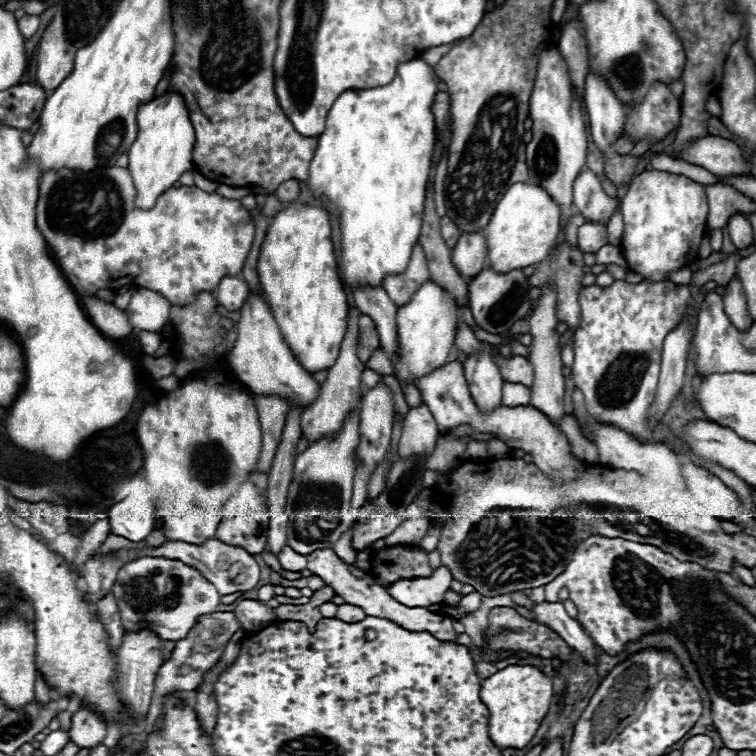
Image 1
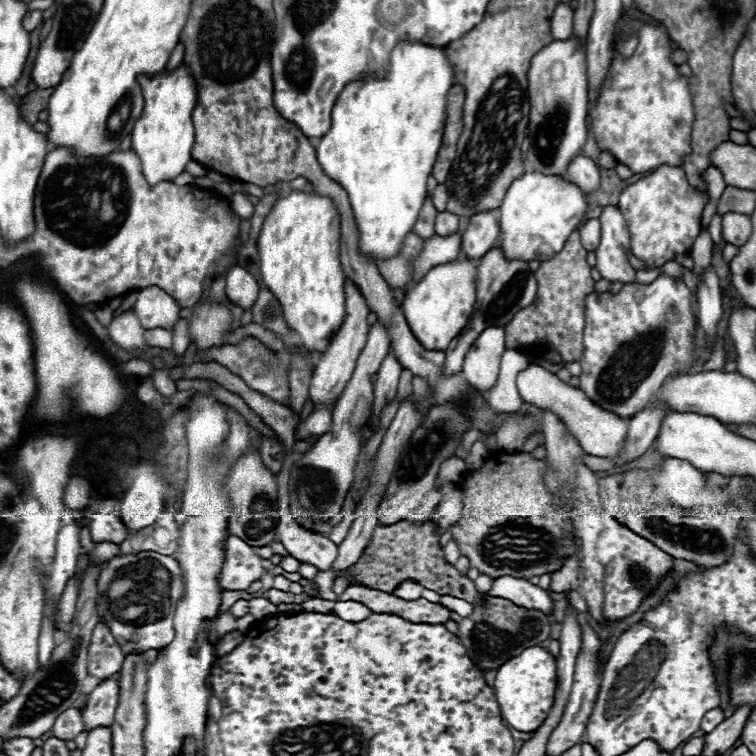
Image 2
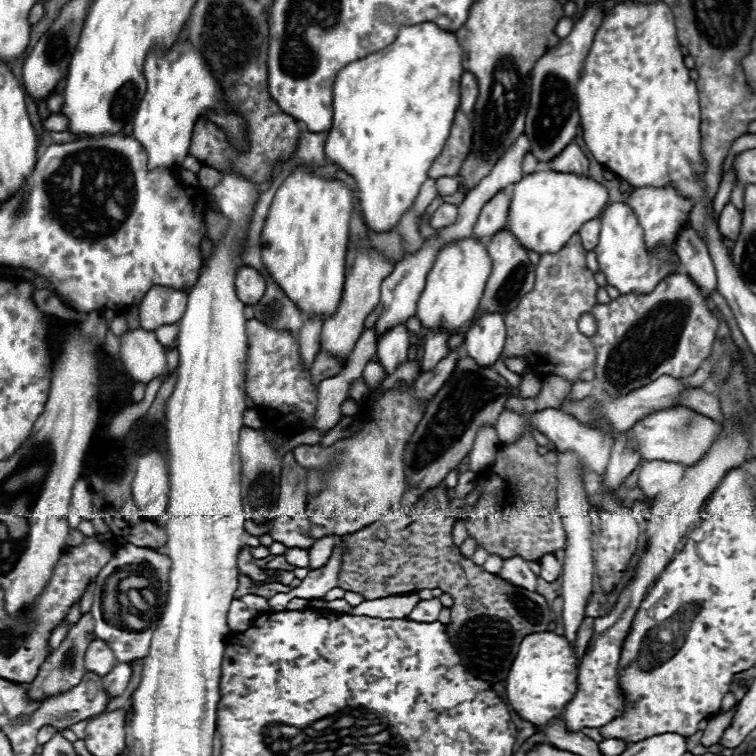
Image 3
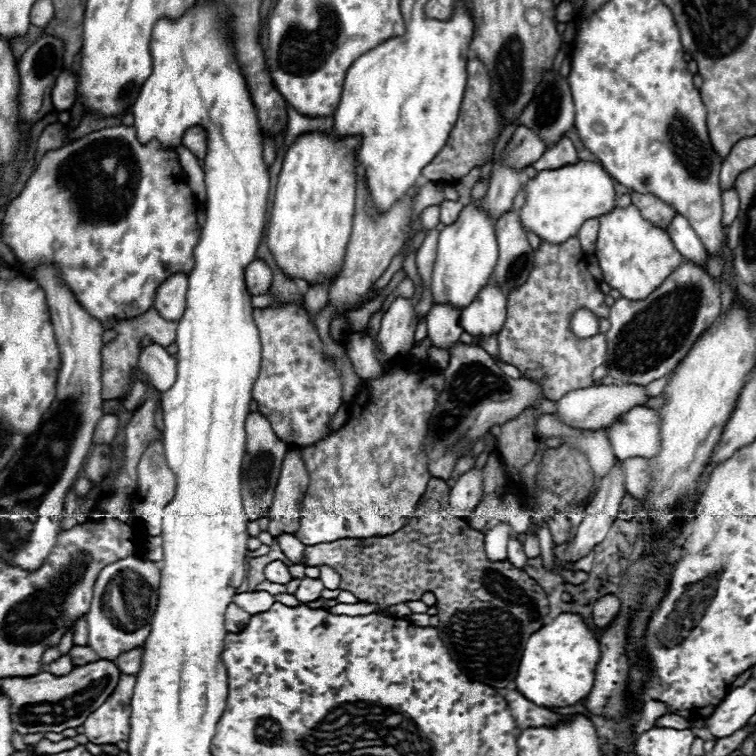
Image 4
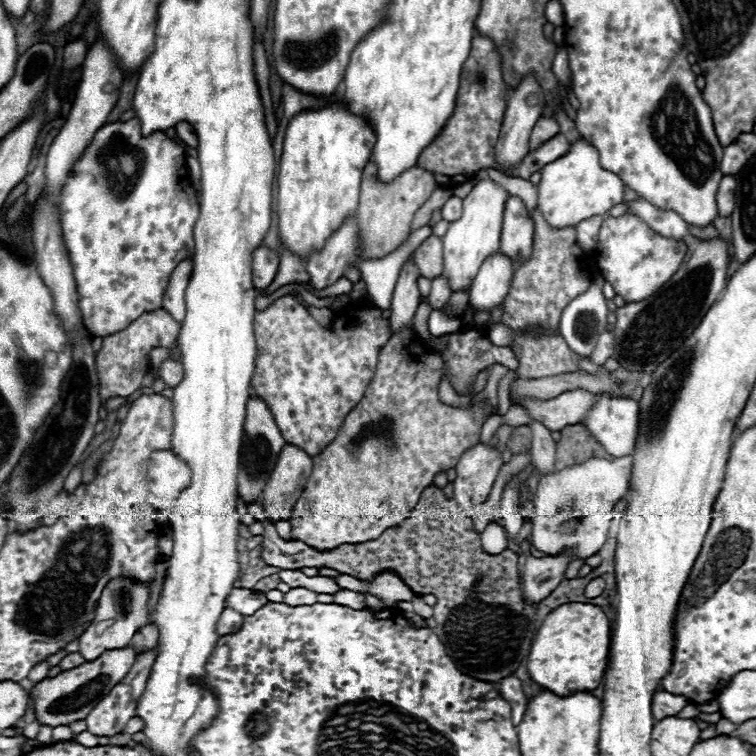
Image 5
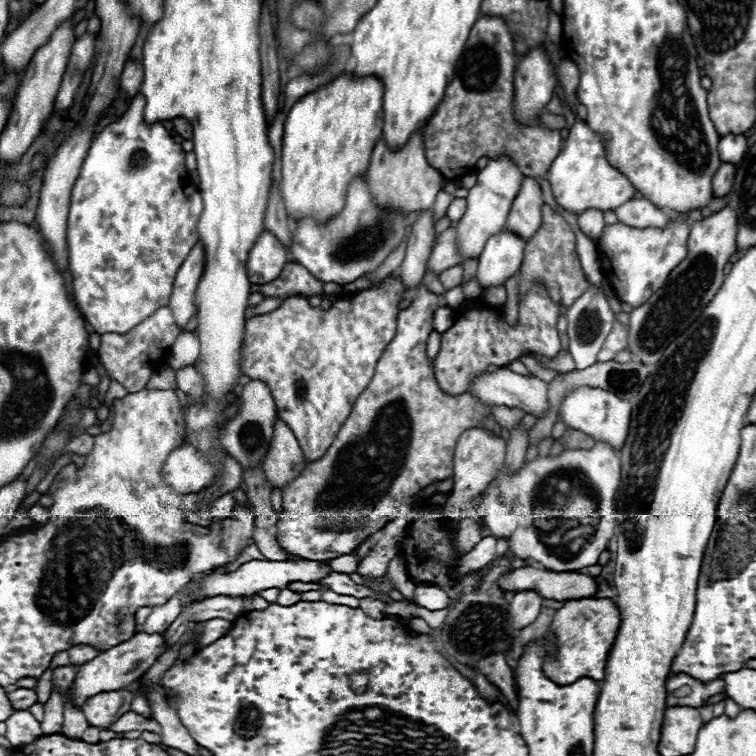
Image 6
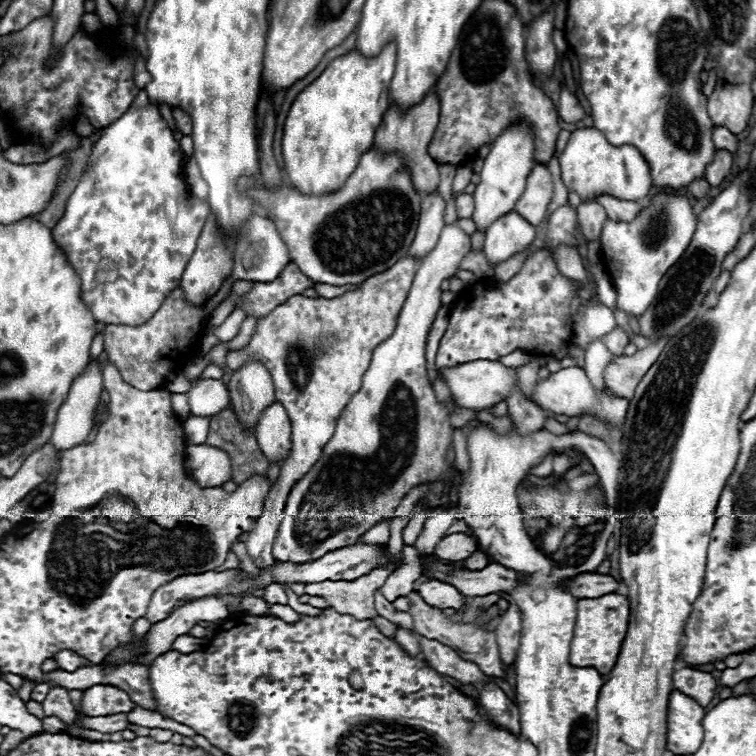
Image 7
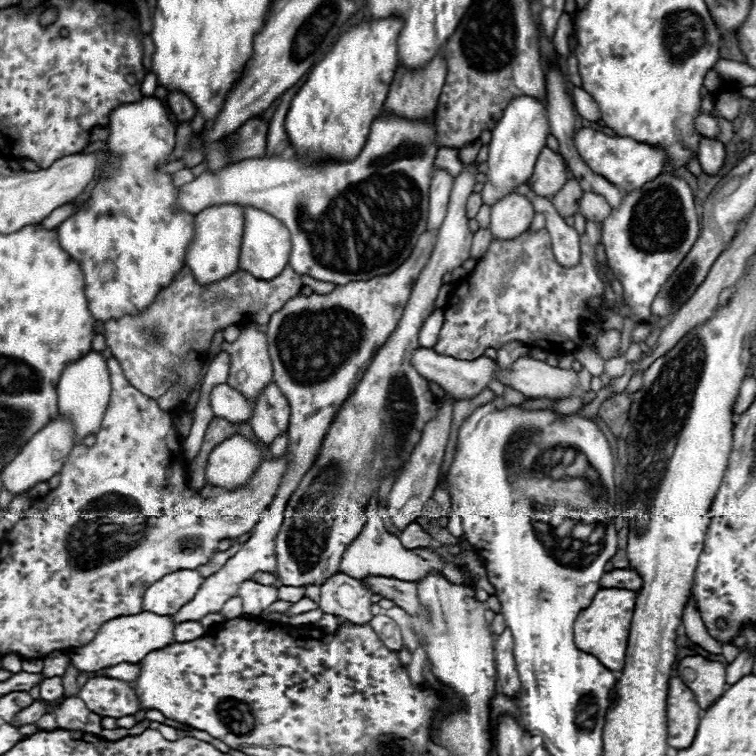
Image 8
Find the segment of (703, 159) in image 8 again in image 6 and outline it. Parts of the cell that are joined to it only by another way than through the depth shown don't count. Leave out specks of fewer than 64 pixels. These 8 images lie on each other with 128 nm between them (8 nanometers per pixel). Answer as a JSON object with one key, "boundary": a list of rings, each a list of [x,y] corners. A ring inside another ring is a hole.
{"boundary":[[[722,162],[720,168],[716,170],[714,178],[712,178],[712,190],[716,196],[724,196],[730,192],[732,188],[732,180],[734,180],[734,172],[736,172],[736,166],[730,164],[730,162]]]}

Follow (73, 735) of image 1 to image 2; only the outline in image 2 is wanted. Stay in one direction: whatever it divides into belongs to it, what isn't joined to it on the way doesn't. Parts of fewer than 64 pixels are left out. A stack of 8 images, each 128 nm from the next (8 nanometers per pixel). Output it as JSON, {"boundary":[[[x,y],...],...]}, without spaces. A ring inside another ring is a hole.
{"boundary":[[[104,680],[92,690],[88,706],[82,712],[82,720],[86,722],[86,730],[92,730],[100,724],[110,726],[114,722],[118,692],[120,692],[120,682],[118,680]]]}

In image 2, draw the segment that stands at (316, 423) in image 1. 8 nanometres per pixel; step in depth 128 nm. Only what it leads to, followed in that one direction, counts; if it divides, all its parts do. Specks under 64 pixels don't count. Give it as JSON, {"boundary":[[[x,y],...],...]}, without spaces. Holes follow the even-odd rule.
{"boundary":[[[346,280],[346,316],[344,316],[344,322],[334,332],[334,336],[330,338],[328,350],[318,356],[314,376],[312,376],[312,382],[310,382],[310,398],[314,400],[316,406],[338,400],[340,394],[344,392],[348,380],[352,378],[356,360],[358,360],[358,356],[360,356],[360,352],[366,344],[366,334],[370,330],[370,324],[366,320],[368,314],[370,314],[370,308],[368,308],[366,298],[362,296],[362,292],[358,290],[358,286],[352,280]]]}

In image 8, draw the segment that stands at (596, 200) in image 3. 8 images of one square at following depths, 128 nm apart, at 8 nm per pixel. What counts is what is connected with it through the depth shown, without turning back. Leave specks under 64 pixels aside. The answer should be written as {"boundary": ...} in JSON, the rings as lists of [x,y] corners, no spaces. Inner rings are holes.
{"boundary":[[[582,128],[574,136],[574,144],[580,156],[584,158],[584,162],[594,172],[600,172],[606,180],[610,180],[624,192],[632,188],[640,188],[640,184],[646,184],[648,180],[652,180],[652,176],[658,176],[666,166],[666,154],[664,150],[660,150],[660,146],[650,146],[650,144],[632,140],[628,136],[616,136],[616,134],[608,136],[594,128]]]}

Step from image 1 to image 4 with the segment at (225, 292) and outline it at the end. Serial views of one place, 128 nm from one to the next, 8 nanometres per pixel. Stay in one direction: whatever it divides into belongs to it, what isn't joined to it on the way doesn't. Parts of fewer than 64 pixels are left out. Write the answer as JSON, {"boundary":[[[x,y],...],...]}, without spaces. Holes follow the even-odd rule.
{"boundary":[[[256,258],[244,270],[244,280],[246,280],[248,292],[252,296],[266,294],[270,290],[270,286],[272,286],[272,270],[268,268],[268,264],[264,260]]]}

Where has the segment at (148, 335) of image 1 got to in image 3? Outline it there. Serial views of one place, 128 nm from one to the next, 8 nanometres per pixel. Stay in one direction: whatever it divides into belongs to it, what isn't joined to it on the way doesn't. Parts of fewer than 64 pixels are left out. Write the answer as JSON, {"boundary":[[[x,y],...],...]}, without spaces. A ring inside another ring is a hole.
{"boundary":[[[164,324],[164,326],[156,328],[154,334],[156,334],[156,338],[158,338],[158,342],[160,342],[162,346],[170,346],[170,344],[176,342],[176,336],[178,336],[178,324]]]}

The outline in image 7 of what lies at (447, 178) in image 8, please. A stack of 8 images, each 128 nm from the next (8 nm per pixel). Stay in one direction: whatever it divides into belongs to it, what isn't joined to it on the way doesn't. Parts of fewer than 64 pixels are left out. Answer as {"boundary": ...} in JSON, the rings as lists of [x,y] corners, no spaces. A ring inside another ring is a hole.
{"boundary":[[[438,190],[424,196],[422,206],[420,206],[416,240],[412,242],[412,248],[408,252],[410,256],[424,258],[436,246],[440,230],[444,228],[444,208],[446,208],[446,202]]]}

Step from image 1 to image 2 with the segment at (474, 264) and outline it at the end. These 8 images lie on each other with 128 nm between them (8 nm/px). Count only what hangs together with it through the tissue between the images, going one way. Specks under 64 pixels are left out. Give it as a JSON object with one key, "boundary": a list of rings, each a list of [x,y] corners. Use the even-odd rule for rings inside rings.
{"boundary":[[[486,210],[476,216],[472,216],[470,226],[464,232],[462,240],[462,254],[478,260],[482,258],[498,240],[500,236],[500,224],[498,224],[498,210]]]}

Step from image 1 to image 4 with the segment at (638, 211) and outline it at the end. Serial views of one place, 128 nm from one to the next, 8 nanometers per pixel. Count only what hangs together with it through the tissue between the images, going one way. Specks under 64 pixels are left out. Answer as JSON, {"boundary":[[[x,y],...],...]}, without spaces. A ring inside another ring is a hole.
{"boundary":[[[632,192],[632,204],[640,210],[640,214],[646,220],[650,220],[658,228],[666,228],[670,224],[670,220],[676,216],[676,210],[674,208],[670,208],[668,204],[664,204],[662,200],[658,200],[652,194]]]}

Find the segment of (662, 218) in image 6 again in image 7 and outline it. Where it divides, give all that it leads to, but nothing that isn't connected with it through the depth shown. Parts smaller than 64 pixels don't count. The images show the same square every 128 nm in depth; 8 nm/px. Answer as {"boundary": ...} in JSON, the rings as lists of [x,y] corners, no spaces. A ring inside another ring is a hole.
{"boundary":[[[602,194],[596,198],[596,202],[604,204],[608,218],[612,220],[634,220],[636,212],[640,212],[640,204],[634,200],[618,200],[610,194]]]}

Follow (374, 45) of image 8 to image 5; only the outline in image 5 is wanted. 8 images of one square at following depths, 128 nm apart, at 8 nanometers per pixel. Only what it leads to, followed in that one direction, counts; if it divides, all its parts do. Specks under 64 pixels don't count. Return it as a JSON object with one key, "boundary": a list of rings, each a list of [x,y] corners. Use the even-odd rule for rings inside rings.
{"boundary":[[[336,100],[320,110],[298,112],[286,128],[284,152],[278,172],[278,228],[280,240],[300,258],[308,258],[312,248],[320,248],[348,212],[354,212],[360,196],[362,170],[370,160],[376,132],[364,116],[350,112],[344,100]]]}

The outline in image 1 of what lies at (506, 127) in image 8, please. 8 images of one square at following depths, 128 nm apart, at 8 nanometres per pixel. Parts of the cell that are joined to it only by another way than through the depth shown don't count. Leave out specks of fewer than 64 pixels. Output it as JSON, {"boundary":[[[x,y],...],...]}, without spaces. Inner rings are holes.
{"boundary":[[[426,280],[396,312],[396,326],[400,332],[400,362],[394,366],[398,380],[414,382],[416,376],[432,372],[448,360],[448,352],[454,346],[456,328],[460,324],[460,308],[456,300],[434,280]]]}

